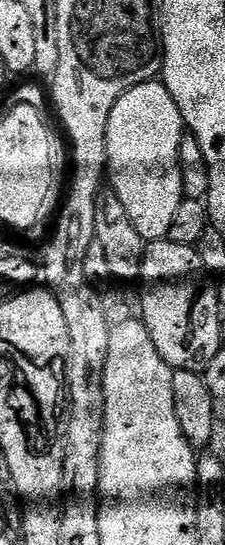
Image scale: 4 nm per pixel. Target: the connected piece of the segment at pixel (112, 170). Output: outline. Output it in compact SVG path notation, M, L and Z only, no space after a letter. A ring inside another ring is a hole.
M161 82L140 84L127 90L127 94L123 94L119 102L115 102L115 110L111 110L111 118L107 122L107 180L119 202L123 202L123 210L127 210L135 230L139 230L139 234L147 242L168 237L171 222L175 222L175 214L185 196L179 146L186 134L183 114L175 98L171 98Z

